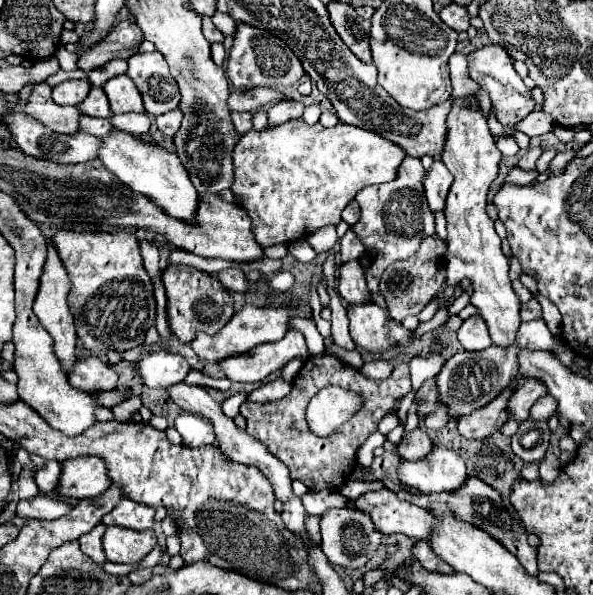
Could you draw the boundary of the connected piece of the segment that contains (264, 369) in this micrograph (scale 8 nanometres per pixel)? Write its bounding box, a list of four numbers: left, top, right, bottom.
[218,329,310,383]

